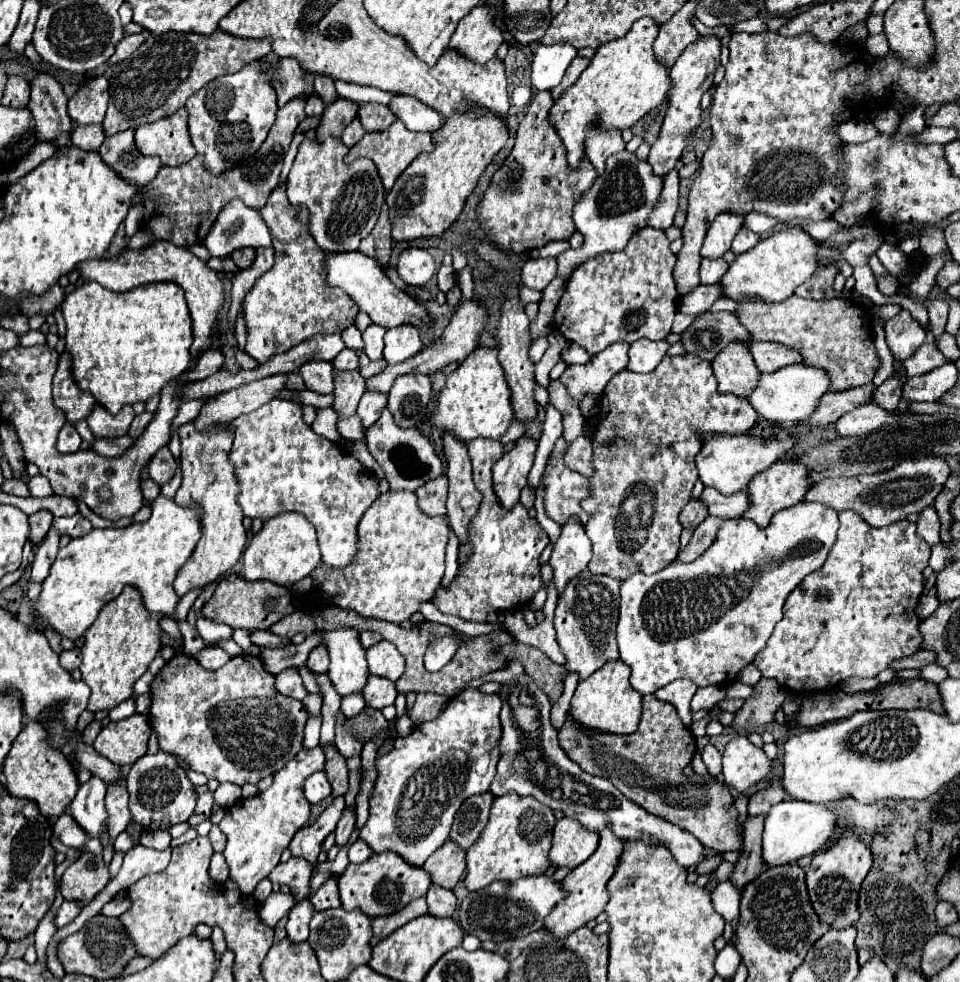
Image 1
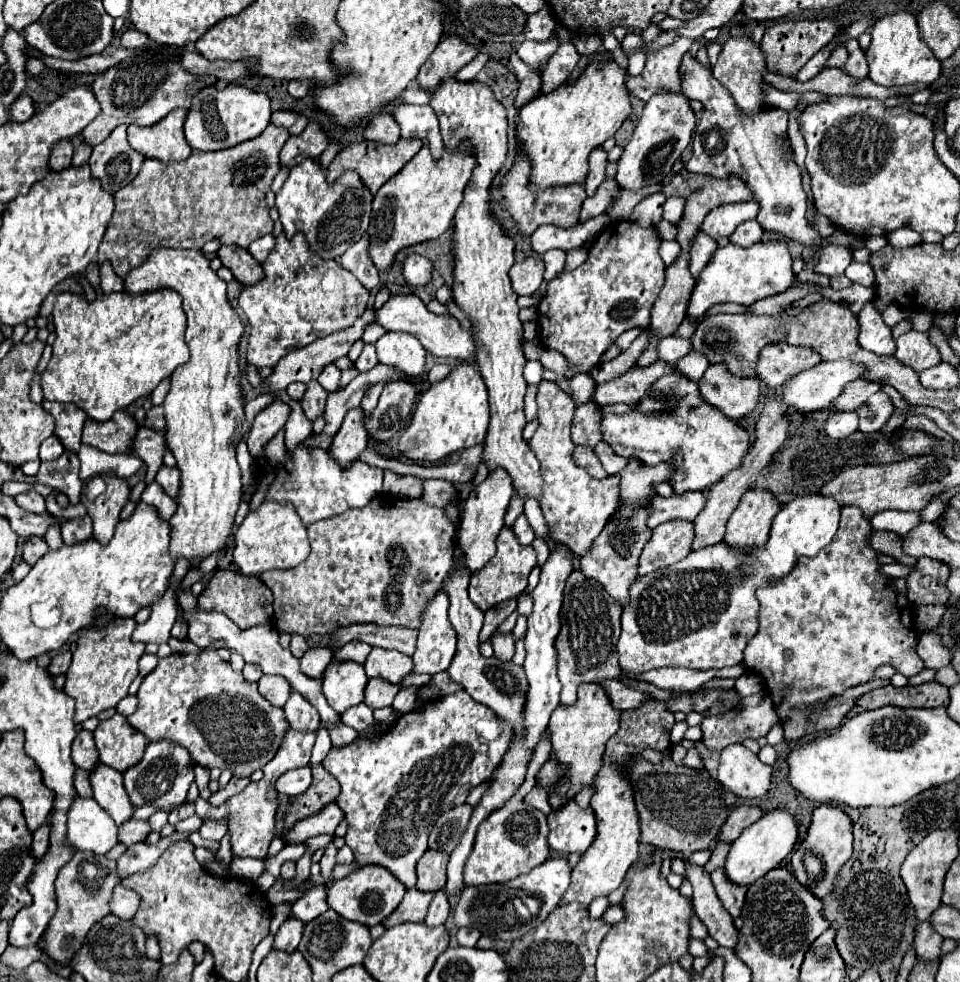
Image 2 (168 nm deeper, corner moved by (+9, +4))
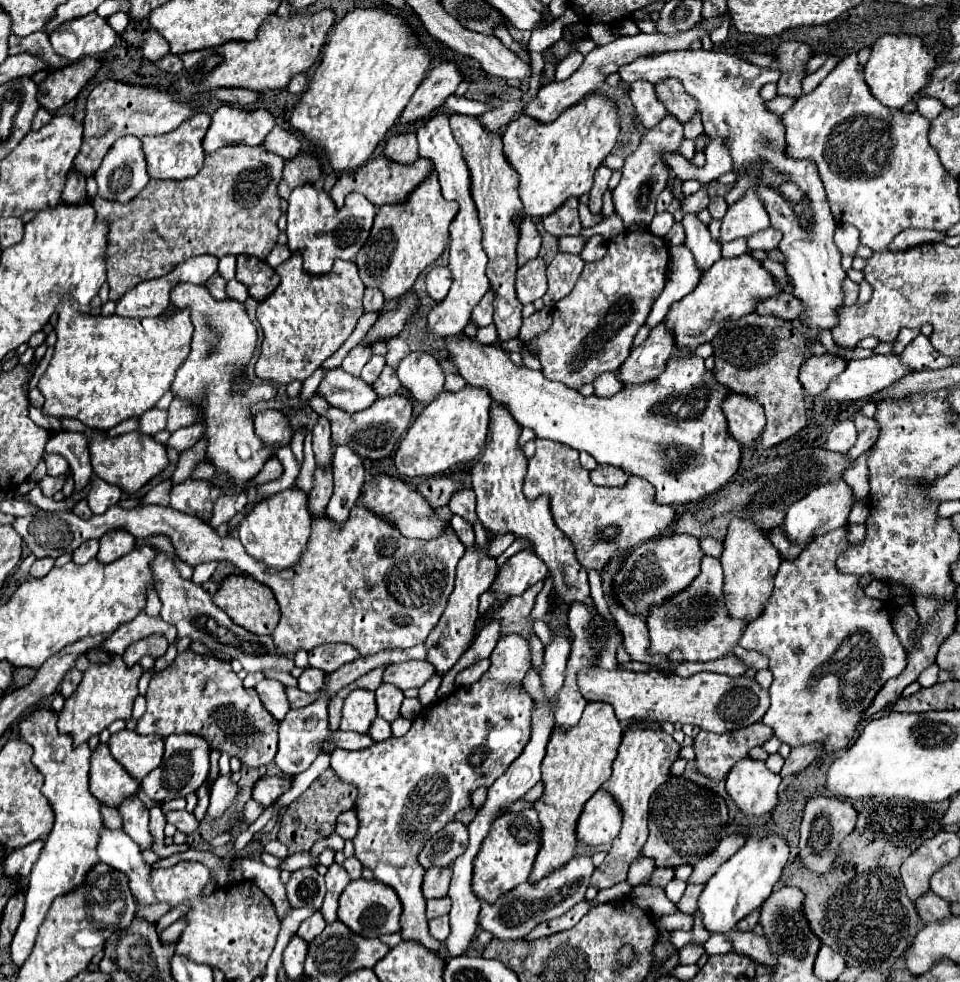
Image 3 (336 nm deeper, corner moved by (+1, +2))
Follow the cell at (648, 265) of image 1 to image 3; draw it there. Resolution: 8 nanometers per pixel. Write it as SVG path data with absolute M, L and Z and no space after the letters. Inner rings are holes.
M625 231L613 237L607 245L607 255L601 261L585 263L581 279L575 283L573 291L555 305L553 325L545 333L537 335L527 343L529 349L537 351L543 375L549 381L559 381L571 389L579 389L585 383L593 383L601 373L619 369L629 357L633 339L639 327L645 323L653 301L659 297L659 293L665 287L667 261L669 261L669 247L665 239L653 235L651 231L637 231L637 233Z

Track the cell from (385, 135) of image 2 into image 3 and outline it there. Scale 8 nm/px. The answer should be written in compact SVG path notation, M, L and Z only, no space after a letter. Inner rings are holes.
M401 133L401 135L393 135L387 145L385 145L385 157L393 159L395 163L415 163L419 159L419 151L417 151L417 139L415 133Z

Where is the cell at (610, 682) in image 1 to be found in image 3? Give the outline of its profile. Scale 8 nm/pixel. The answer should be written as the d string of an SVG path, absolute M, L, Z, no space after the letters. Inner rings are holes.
M587 703L581 721L573 729L569 729L567 733L553 731L547 745L547 755L541 763L543 795L533 803L533 809L539 813L541 823L541 847L533 863L533 871L527 879L529 883L545 879L575 857L577 819L587 799L593 797L599 791L601 783L609 779L611 763L617 757L621 737L623 727L615 717L613 707L605 703Z

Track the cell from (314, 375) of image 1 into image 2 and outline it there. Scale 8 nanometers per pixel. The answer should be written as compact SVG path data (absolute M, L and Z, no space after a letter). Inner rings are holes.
M309 381L307 391L299 403L301 403L305 415L313 421L315 417L319 417L325 411L325 399L327 399L325 389L321 389L321 385L317 385L317 381Z

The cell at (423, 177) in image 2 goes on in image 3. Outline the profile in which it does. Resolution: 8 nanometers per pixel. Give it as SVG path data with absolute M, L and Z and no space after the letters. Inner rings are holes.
M431 173L425 183L421 183L413 195L409 195L405 205L379 207L371 235L355 257L365 289L377 287L385 295L385 301L399 299L405 291L409 291L419 273L447 247L449 225L457 211L457 203L443 199L437 173Z

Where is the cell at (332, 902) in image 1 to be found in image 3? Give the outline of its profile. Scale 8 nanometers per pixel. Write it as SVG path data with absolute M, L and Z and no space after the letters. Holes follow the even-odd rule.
M317 911L315 915L311 915L309 919L305 919L305 921L301 923L297 935L299 935L305 943L311 943L311 941L313 941L313 939L323 931L323 929L325 929L325 921L323 921L321 913Z

